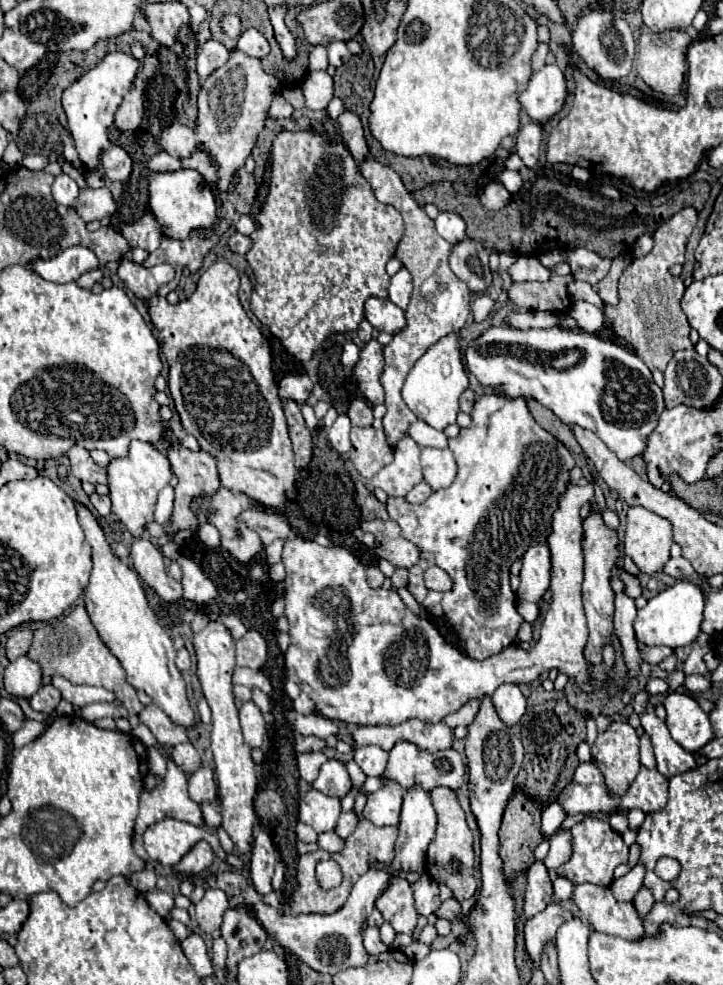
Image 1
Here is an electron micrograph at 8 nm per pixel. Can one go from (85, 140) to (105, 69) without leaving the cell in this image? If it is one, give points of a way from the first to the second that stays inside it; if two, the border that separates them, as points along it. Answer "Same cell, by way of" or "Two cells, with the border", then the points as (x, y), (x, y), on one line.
Same cell, by way of (96, 92)

